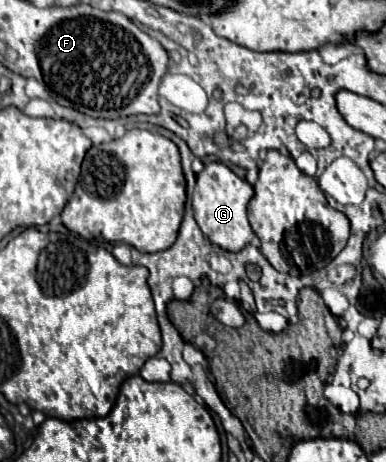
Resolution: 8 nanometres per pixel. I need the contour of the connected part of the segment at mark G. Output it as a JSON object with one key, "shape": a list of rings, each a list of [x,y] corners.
{"shape":[[[209,163],[197,175],[195,195],[193,195],[193,213],[195,221],[199,223],[203,235],[211,239],[211,243],[219,245],[225,251],[239,251],[251,243],[255,237],[249,221],[247,221],[247,203],[253,197],[253,187],[237,177],[227,165],[223,163]]]}

